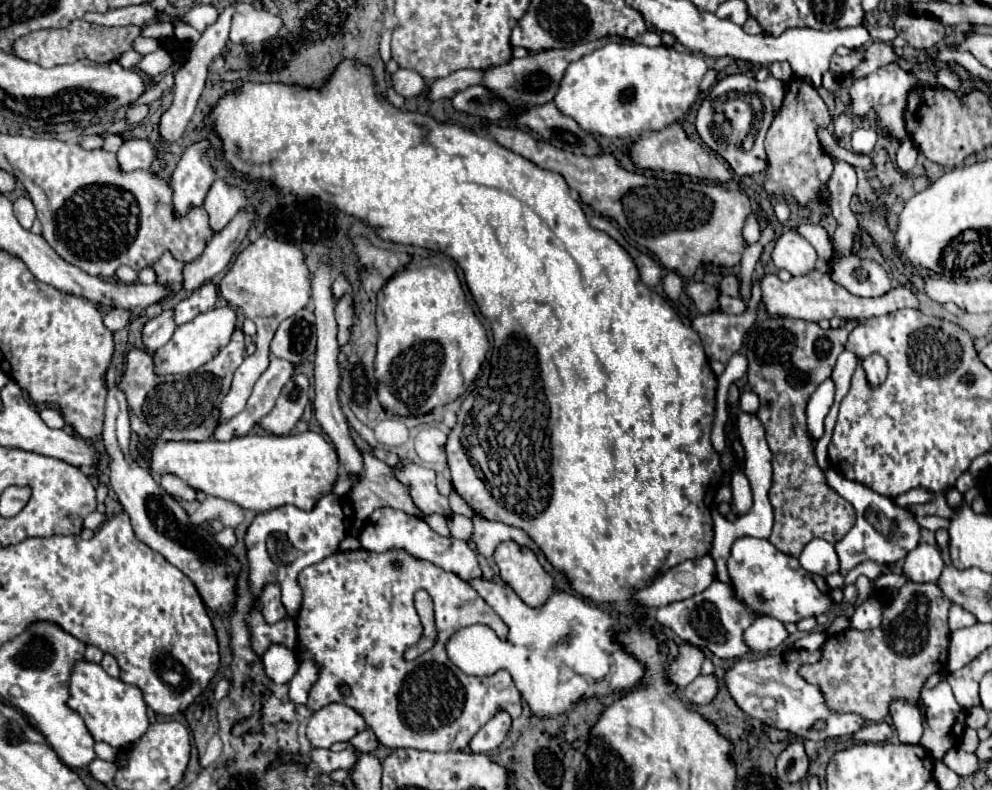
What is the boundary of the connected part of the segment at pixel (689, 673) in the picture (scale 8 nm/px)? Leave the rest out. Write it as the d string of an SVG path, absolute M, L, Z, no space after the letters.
M680 643L678 657L668 667L672 683L676 683L678 689L682 691L688 683L692 683L700 675L702 661L704 661L704 653L700 647L692 643Z

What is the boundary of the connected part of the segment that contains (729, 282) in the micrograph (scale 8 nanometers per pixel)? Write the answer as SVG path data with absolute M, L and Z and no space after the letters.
M728 273L722 277L720 285L718 285L720 293L730 295L730 297L738 297L740 295L740 285L738 285L738 277L734 273Z

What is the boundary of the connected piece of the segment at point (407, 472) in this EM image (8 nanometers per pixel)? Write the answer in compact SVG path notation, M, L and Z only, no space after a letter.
M402 461L404 469L396 469L398 481L406 483L410 487L414 503L424 511L424 513L440 513L444 517L450 517L450 505L448 497L442 497L436 489L436 473L432 469L414 465L412 461Z

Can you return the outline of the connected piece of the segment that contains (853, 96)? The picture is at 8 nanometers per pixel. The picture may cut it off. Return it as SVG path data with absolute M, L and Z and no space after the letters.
M896 63L878 69L876 73L870 73L866 77L858 77L852 79L850 83L850 109L854 117L864 117L870 109L876 111L880 127L882 127L882 137L892 139L896 143L902 143L906 139L910 139L910 133L906 131L906 123L904 123L904 109L906 109L906 101L908 101L908 93L916 87L932 87L930 83L918 79L916 75L904 71L902 67L898 67Z

